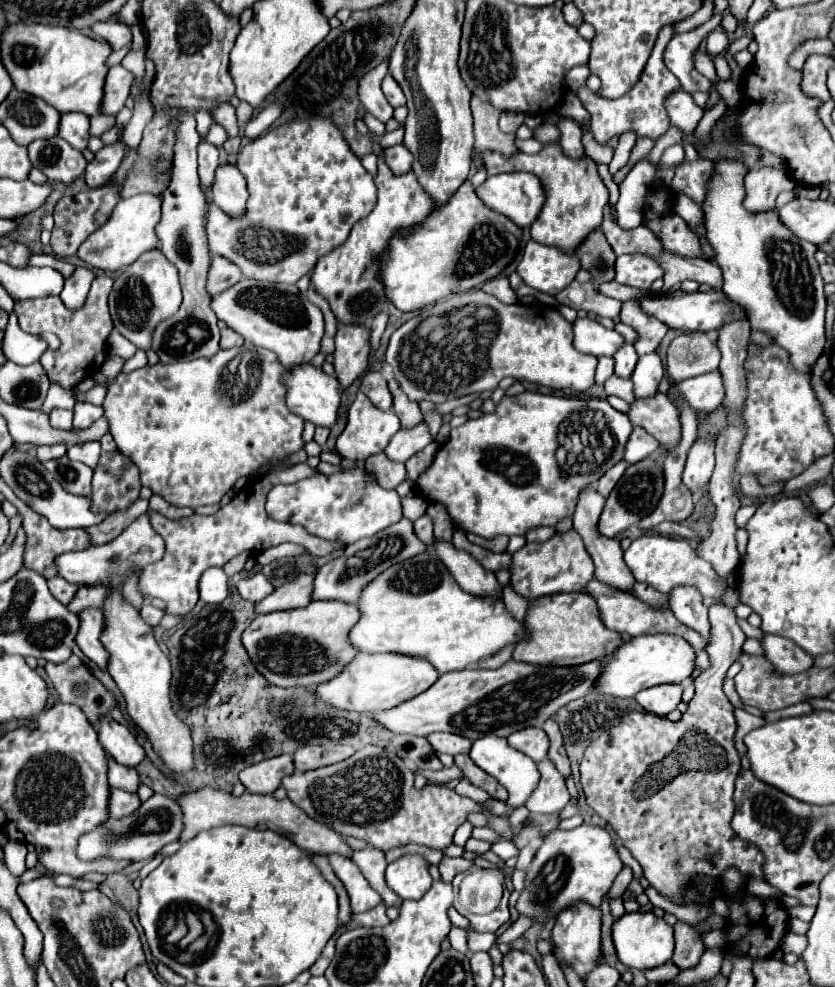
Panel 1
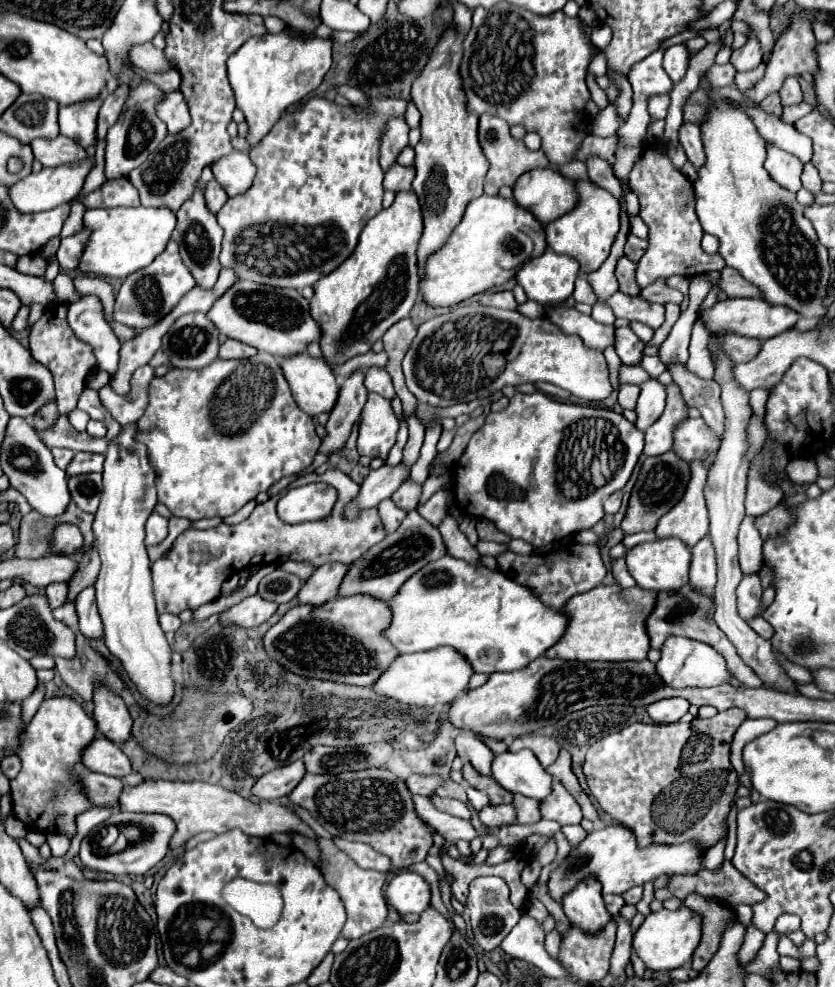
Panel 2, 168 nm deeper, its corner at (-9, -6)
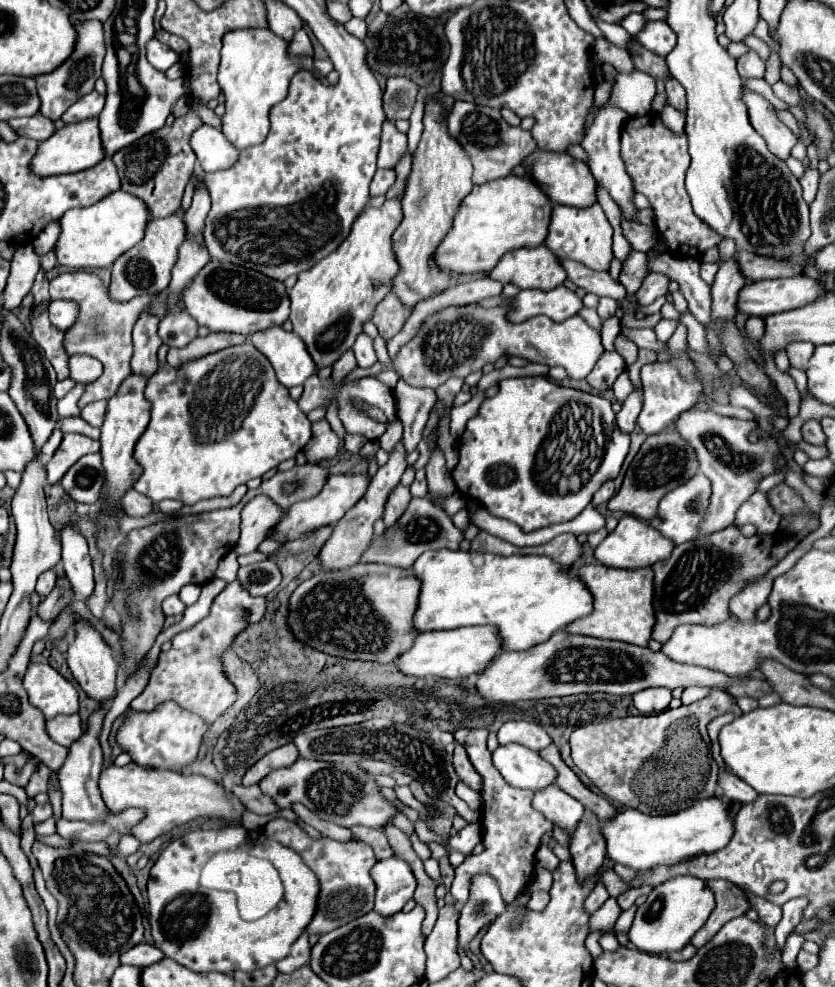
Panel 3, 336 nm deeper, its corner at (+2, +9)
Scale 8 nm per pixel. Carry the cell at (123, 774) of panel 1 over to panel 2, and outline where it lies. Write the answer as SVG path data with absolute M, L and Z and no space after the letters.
M102 735L88 745L88 749L84 751L82 763L90 771L110 775L110 777L116 777L116 779L124 779L126 775L132 773L132 763L124 755L124 751L116 743L108 741Z

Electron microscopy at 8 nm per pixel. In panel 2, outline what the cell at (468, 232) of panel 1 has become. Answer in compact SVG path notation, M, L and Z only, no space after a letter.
M476 197L468 203L460 225L452 231L444 247L426 259L418 295L430 307L462 303L482 291L504 285L528 259L542 255L546 247L544 225L512 199Z

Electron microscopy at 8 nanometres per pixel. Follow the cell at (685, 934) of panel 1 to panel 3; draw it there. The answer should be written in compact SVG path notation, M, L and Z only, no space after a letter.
M709 880L707 884L715 892L717 906L711 912L711 916L707 918L705 926L701 926L701 930L691 938L691 944L695 948L701 948L705 942L709 942L725 922L729 922L737 916L743 916L745 912L749 912L753 908L751 902L747 900L745 892L739 886L735 886L727 880Z

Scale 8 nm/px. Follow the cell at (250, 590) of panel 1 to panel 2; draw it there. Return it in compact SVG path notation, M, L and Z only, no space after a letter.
M252 595L246 597L242 603L234 605L232 609L224 611L220 615L220 621L230 621L242 627L256 627L260 623L264 623L266 619L270 619L276 611L278 603L268 603L266 599L260 599L260 595Z

